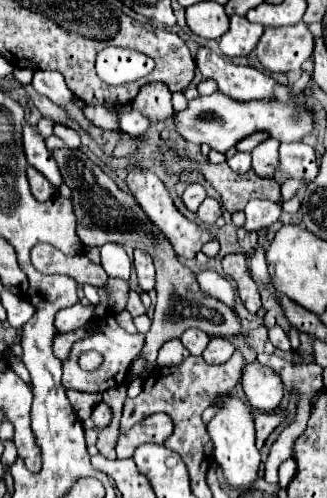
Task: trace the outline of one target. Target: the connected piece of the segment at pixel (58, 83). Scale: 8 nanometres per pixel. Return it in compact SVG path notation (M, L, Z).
M47 70L47 72L35 72L31 86L37 92L45 94L57 106L69 104L71 102L71 96L73 96L73 92L67 88L65 78L63 78L61 72L51 72L51 70Z

